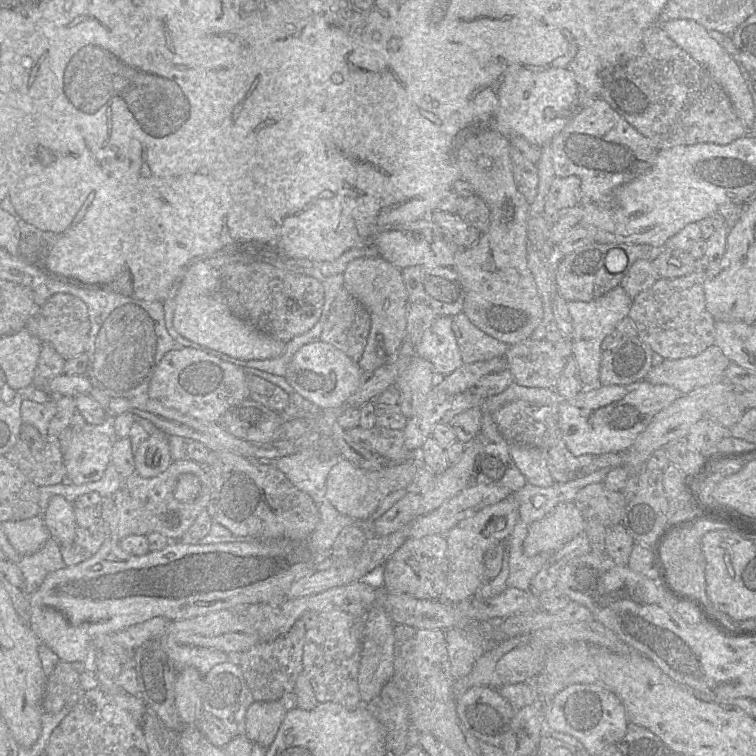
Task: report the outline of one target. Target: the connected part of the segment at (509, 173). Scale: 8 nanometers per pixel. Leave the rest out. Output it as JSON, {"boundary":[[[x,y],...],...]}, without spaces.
{"boundary":[[[491,128],[481,129],[459,147],[458,165],[466,180],[490,209],[490,227],[480,239],[455,256],[453,268],[461,276],[466,298],[463,312],[469,320],[498,341],[512,346],[531,337],[543,318],[543,304],[534,277],[527,265],[527,223],[530,204],[516,185],[510,157],[511,141]]]}

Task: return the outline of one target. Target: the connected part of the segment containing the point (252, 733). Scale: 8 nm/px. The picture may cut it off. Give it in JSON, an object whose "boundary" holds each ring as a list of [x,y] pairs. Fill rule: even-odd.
{"boundary":[[[255,701],[246,713],[245,735],[254,744],[269,748],[287,712],[280,701]]]}

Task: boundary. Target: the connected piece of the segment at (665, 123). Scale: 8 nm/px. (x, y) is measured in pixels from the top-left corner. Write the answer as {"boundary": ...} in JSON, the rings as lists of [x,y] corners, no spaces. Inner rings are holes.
{"boundary":[[[659,25],[645,30],[642,45],[638,56],[617,67],[605,78],[597,97],[605,100],[645,136],[657,152],[679,145],[725,145],[745,135],[751,135],[736,115],[730,98],[709,71],[680,48]]]}

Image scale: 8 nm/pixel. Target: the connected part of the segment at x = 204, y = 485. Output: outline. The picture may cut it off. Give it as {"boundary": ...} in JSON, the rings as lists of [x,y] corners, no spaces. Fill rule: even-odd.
{"boundary":[[[190,458],[173,461],[165,472],[153,478],[144,478],[135,473],[124,480],[121,491],[116,495],[119,509],[118,537],[122,540],[130,535],[147,536],[158,532],[171,542],[178,542],[198,516],[208,509],[211,493],[211,479],[206,467]],[[184,474],[194,474],[201,481],[201,492],[190,503],[182,503],[175,498],[177,482]]]}

